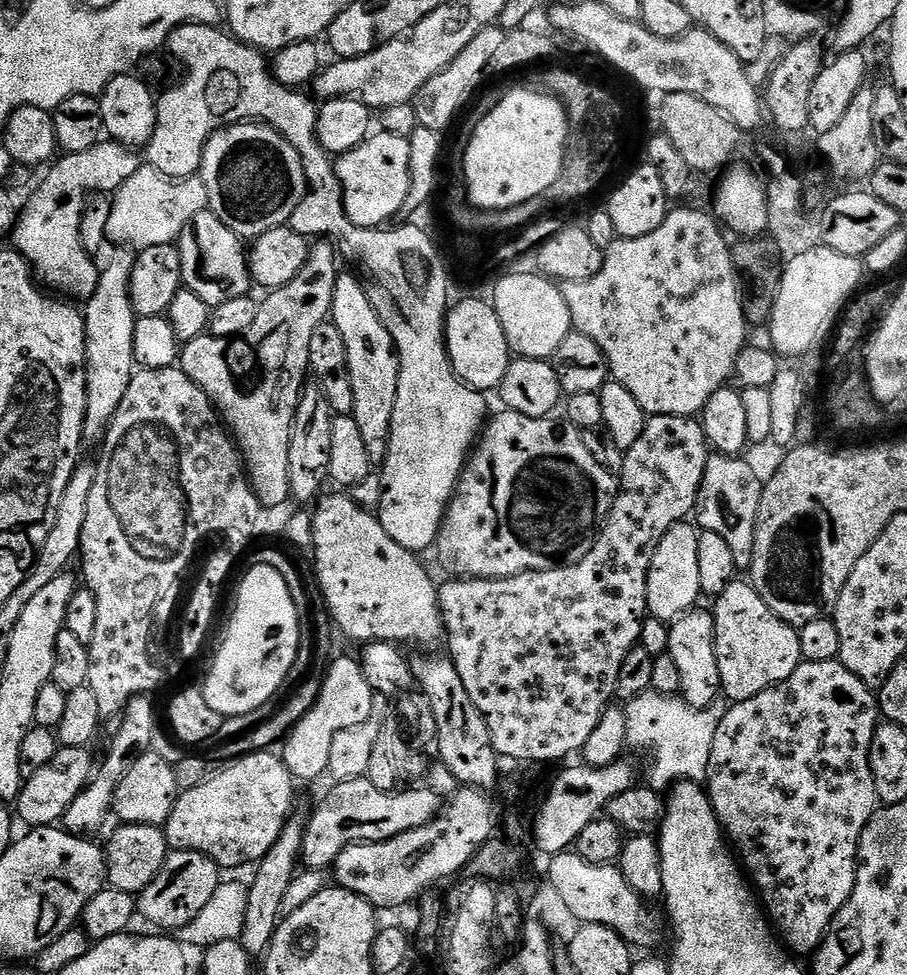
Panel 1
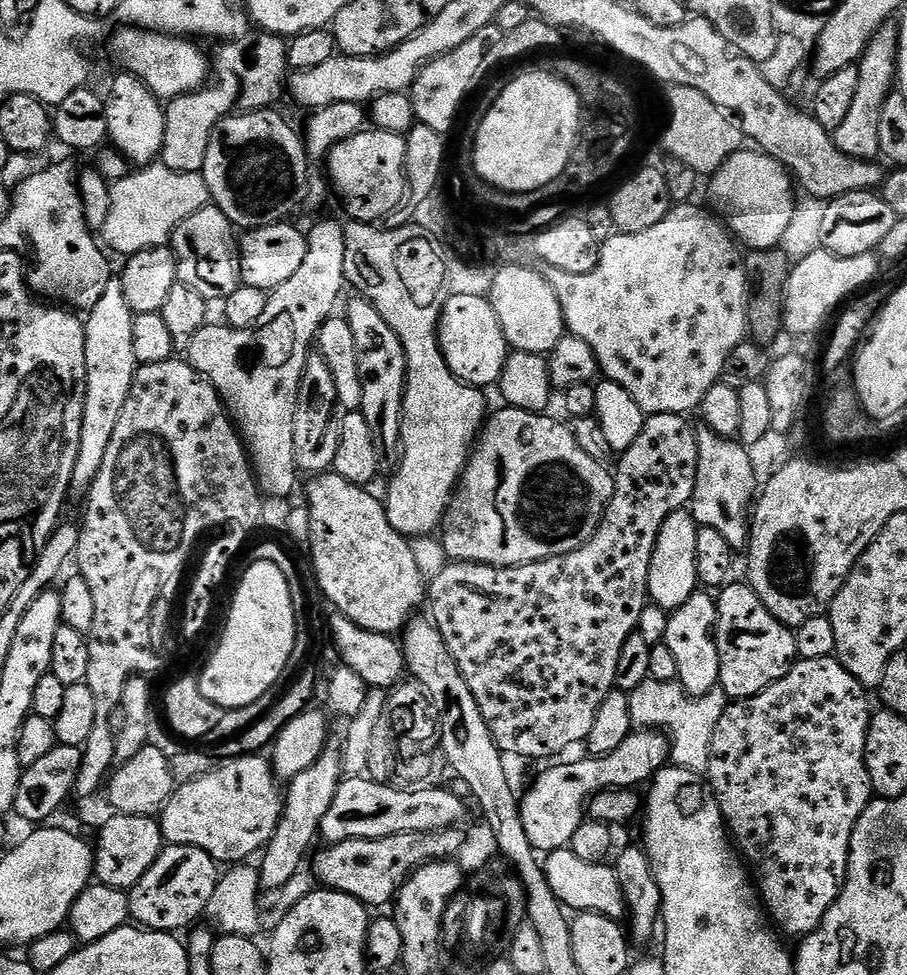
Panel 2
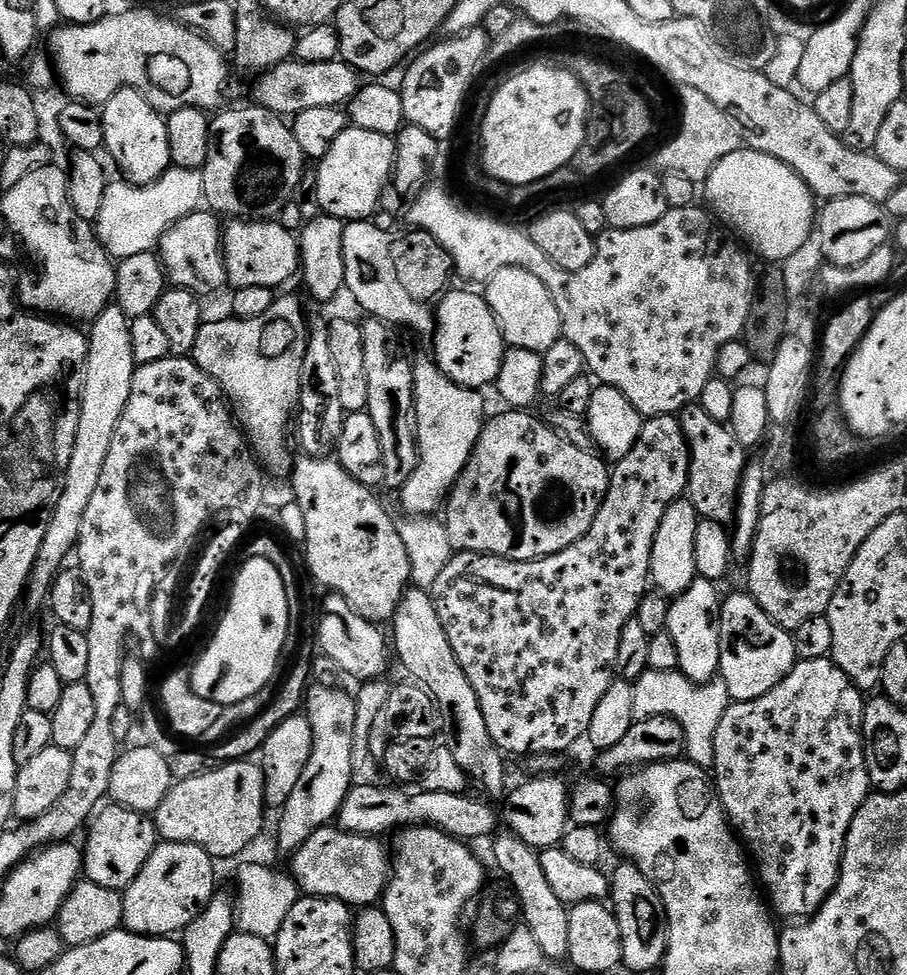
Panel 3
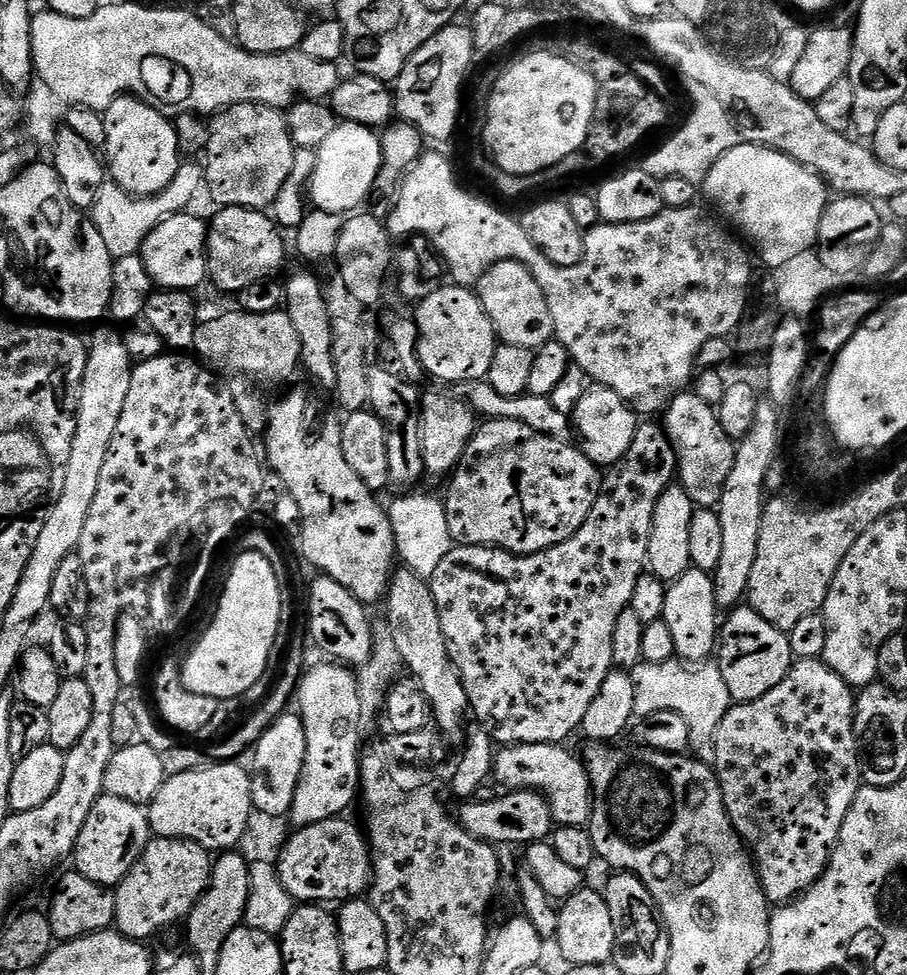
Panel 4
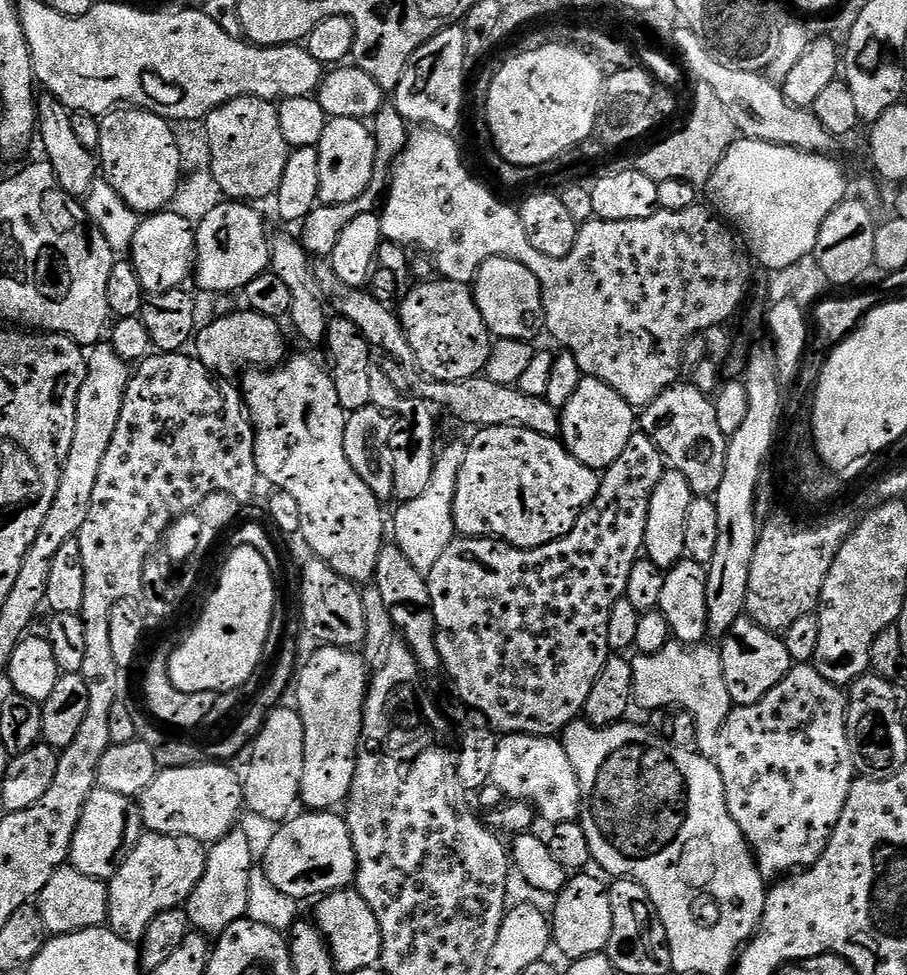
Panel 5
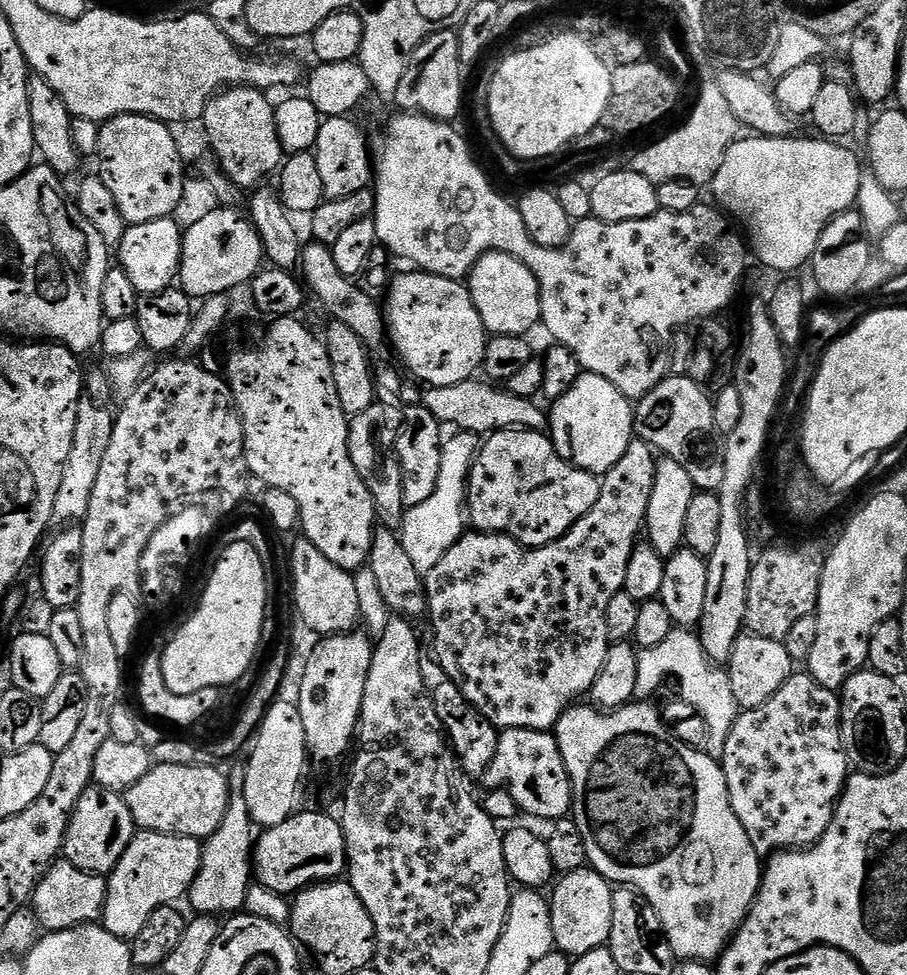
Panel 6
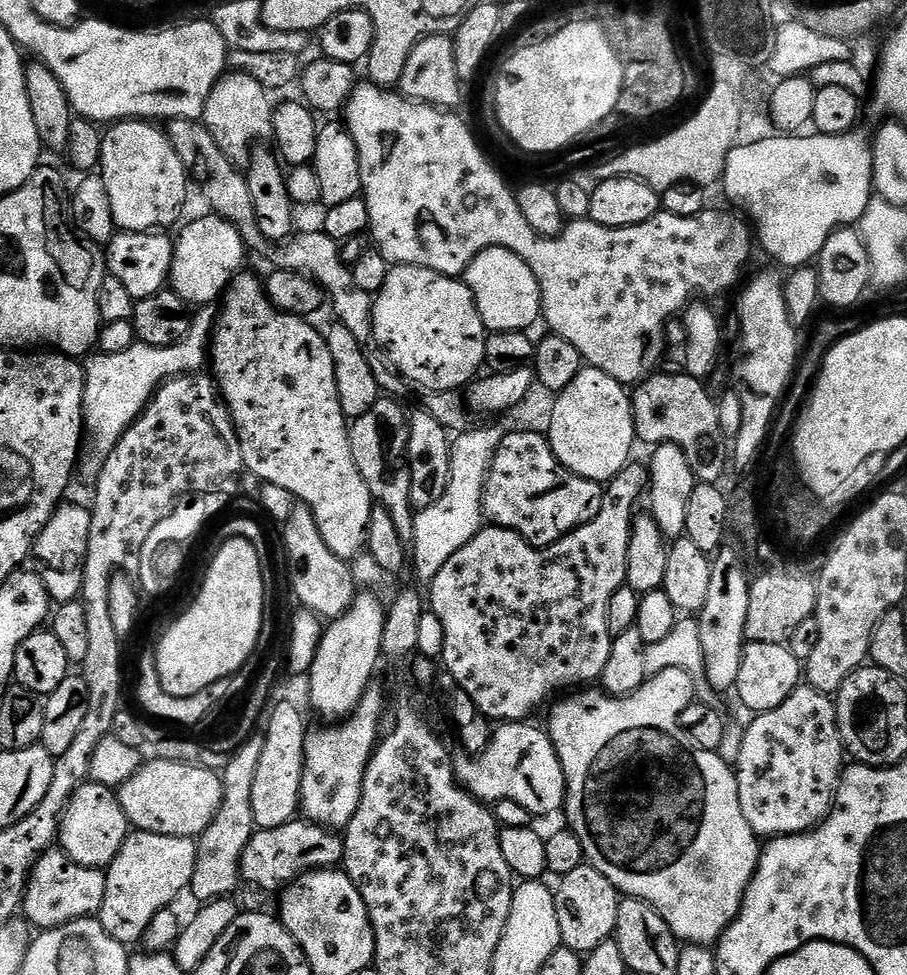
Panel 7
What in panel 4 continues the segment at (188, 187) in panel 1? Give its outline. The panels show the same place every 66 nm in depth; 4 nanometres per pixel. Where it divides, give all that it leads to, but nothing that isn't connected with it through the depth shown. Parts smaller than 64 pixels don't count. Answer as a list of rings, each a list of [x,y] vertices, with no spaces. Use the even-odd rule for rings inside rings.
[[[196,162],[181,163],[174,182],[170,182],[170,186],[156,196],[131,196],[122,190],[122,186],[106,182],[102,190],[98,190],[98,198],[94,198],[94,206],[90,210],[91,227],[102,234],[102,242],[106,242],[106,250],[110,250],[114,258],[135,256],[146,242],[150,230],[154,230],[154,226],[161,224],[167,216],[185,211],[189,207],[188,203],[199,194],[200,188],[202,192],[205,184],[205,169],[201,165],[199,168]]]

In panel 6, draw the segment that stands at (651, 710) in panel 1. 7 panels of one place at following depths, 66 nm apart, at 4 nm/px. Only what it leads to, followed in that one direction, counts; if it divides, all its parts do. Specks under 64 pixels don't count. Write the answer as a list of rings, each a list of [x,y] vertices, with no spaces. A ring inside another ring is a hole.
[[[676,626],[658,645],[639,649],[637,697],[652,698],[652,695],[671,676],[676,679],[676,684],[680,687],[681,698],[692,707],[689,709],[706,722],[708,755],[723,757],[726,738],[730,738],[730,730],[742,709],[734,698],[734,690],[730,687],[727,671],[708,659],[706,650],[702,650],[702,642],[695,631]]]

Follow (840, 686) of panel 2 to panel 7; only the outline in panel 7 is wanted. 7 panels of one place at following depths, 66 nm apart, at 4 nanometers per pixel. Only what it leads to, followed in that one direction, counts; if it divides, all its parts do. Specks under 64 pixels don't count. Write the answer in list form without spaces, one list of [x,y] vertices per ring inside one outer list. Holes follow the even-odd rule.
[[[804,682],[773,709],[753,715],[751,719],[734,759],[738,802],[742,802],[742,814],[746,814],[746,822],[750,822],[760,838],[795,836],[797,832],[812,831],[832,810],[836,786],[846,764],[844,744],[836,725],[833,697]]]

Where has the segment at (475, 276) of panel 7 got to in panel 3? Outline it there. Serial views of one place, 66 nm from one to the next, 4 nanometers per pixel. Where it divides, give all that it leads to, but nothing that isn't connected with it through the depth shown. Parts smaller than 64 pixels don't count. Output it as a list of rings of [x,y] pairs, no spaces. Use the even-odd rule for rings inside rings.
[[[503,268],[486,281],[487,288],[488,305],[508,348],[534,350],[543,354],[550,350],[550,346],[554,346],[554,342],[562,339],[558,306],[554,306],[550,290],[546,290],[546,286],[542,286],[534,274],[521,268]]]

